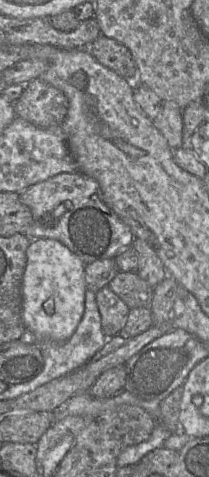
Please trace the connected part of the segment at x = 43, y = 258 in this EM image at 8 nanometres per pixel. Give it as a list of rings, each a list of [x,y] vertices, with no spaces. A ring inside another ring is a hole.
[[[55,239],[31,240],[22,278],[22,320],[39,342],[64,342],[75,332],[85,308],[85,265]]]

